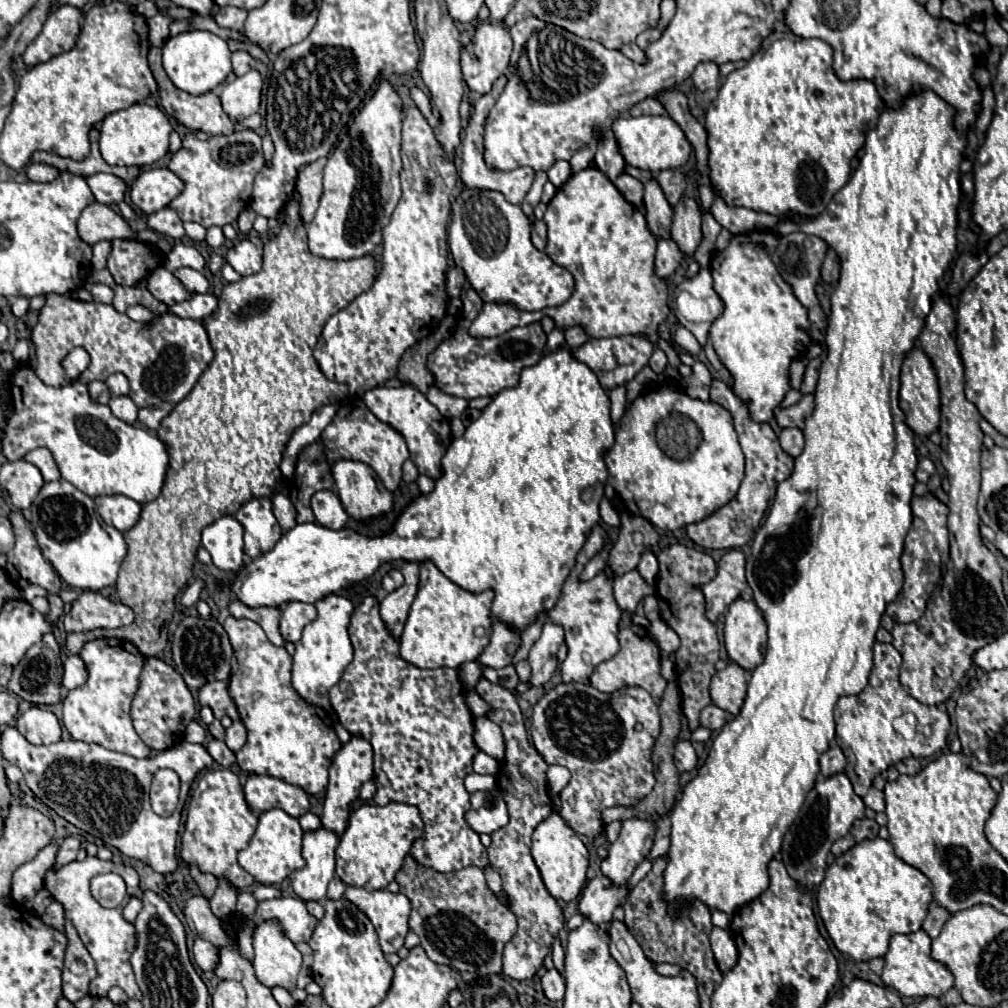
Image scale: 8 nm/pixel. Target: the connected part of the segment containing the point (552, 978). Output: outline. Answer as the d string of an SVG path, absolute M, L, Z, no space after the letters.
M555 969L547 971L541 977L541 987L543 987L543 993L549 1001L561 1001L563 995L565 995L565 981Z

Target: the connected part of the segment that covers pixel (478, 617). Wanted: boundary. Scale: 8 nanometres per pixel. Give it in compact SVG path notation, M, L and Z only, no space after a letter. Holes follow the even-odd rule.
M431 561L419 565L419 591L411 605L411 611L405 621L405 629L399 641L401 657L421 669L437 667L459 667L465 661L475 661L485 645L489 643L491 633L491 603L493 591L469 593L449 581ZM475 627L485 627L485 637L477 639L473 635Z

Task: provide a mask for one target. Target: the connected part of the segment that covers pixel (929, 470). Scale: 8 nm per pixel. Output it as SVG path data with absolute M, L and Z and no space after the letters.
M921 457L919 463L917 463L917 473L915 473L917 481L927 483L927 479L929 479L933 473L935 473L935 465L933 465L933 461L931 461L929 457Z

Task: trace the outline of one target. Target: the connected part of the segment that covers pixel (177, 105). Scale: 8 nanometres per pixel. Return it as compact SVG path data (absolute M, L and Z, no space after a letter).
M151 47L147 59L149 67L153 71L153 77L155 77L157 85L159 85L161 105L163 105L167 115L175 117L189 131L203 131L203 133L209 133L209 135L229 135L229 133L233 133L233 121L225 115L225 111L221 109L221 101L219 101L219 97L213 91L207 91L203 95L191 95L191 93L185 93L185 91L177 89L163 69L162 51L160 48Z

